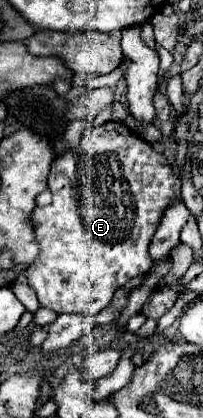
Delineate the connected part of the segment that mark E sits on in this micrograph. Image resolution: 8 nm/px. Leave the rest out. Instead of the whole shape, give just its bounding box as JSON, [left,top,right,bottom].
[27,121,181,315]

